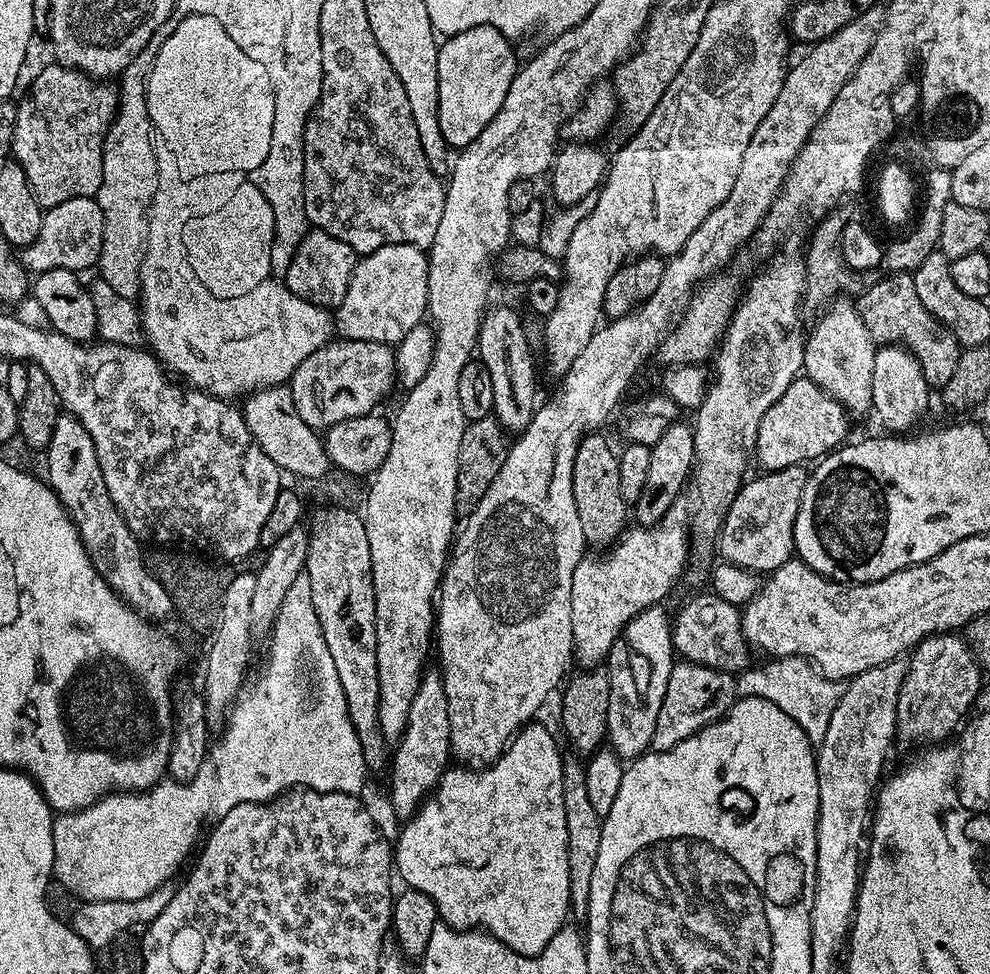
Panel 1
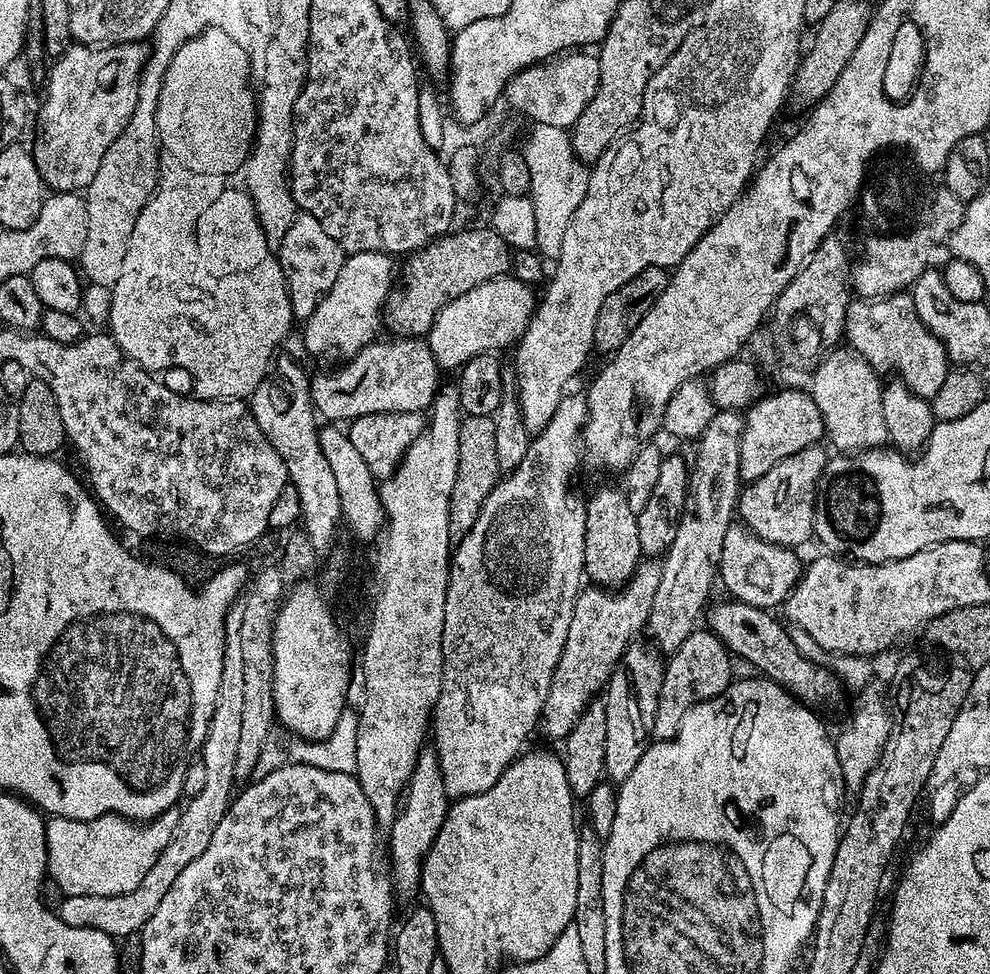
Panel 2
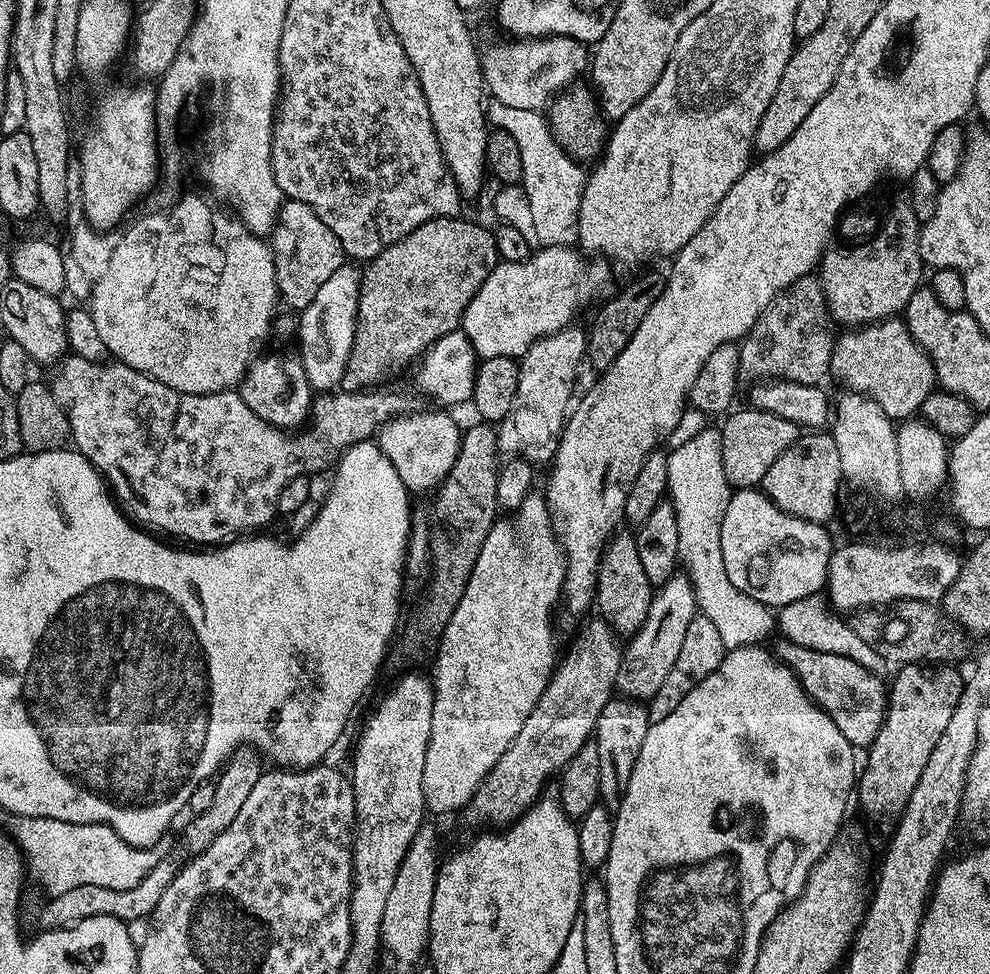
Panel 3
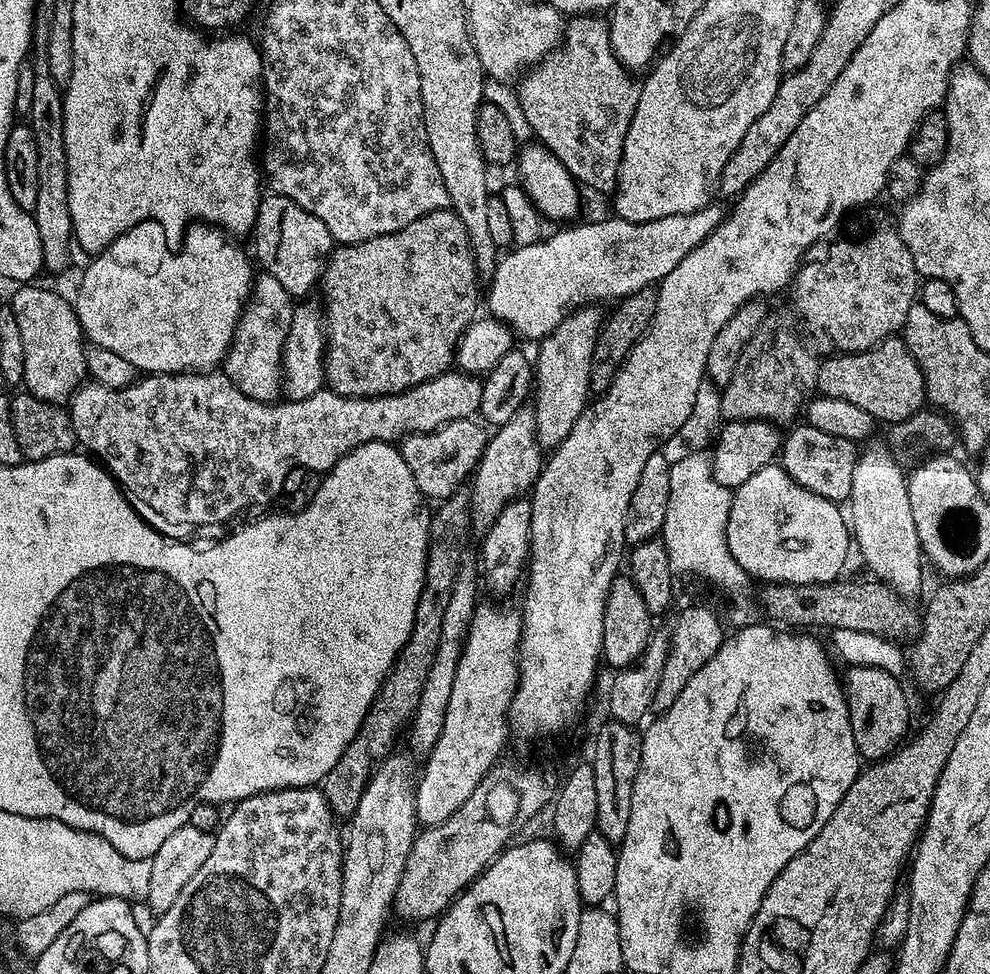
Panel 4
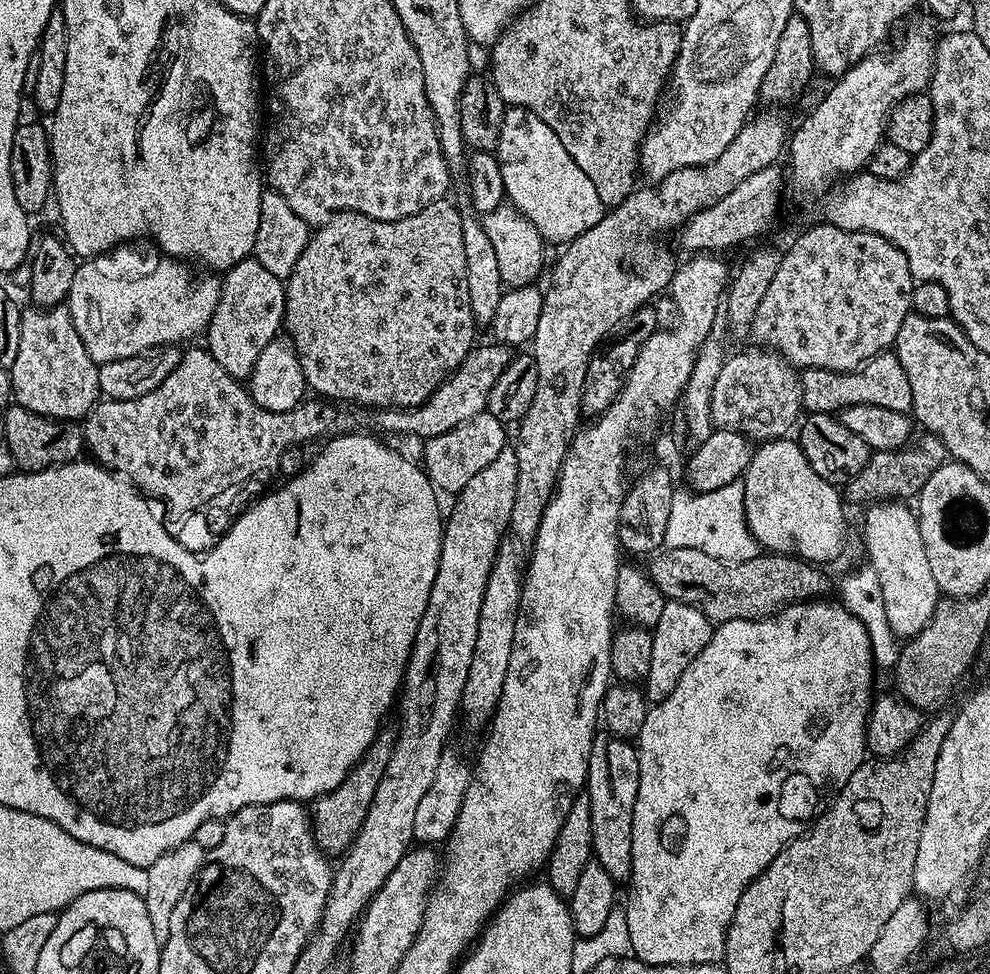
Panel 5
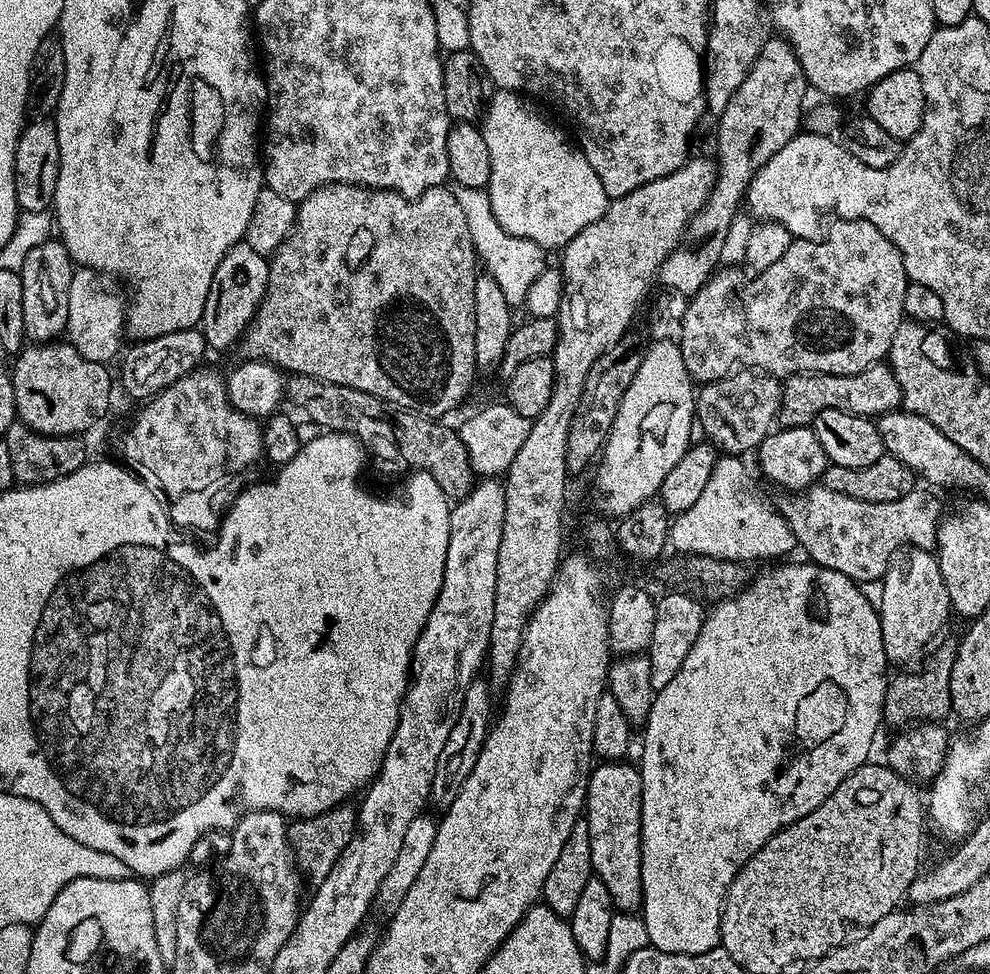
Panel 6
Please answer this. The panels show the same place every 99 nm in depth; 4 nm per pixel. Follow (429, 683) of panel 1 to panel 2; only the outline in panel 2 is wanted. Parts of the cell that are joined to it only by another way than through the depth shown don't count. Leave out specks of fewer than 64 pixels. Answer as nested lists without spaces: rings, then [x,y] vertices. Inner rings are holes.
[[[425,746],[420,749],[414,770],[410,774],[410,782],[404,790],[400,801],[400,812],[390,825],[392,832],[388,836],[388,852],[392,855],[392,891],[397,897],[417,895],[420,892],[422,866],[434,838],[438,838],[438,830],[442,830],[442,822],[450,807],[450,797],[442,782],[442,770],[438,766],[435,747]]]

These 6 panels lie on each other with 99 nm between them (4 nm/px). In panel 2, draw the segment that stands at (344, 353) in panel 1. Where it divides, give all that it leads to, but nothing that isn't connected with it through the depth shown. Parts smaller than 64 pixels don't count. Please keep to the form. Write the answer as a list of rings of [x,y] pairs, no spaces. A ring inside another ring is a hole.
[[[385,338],[377,339],[357,354],[357,356],[345,359],[344,364],[337,372],[320,372],[311,377],[312,402],[316,405],[317,413],[324,416],[325,421],[351,422],[360,416],[374,414],[375,412],[419,412],[431,409],[436,400],[436,393],[442,387],[442,369],[434,358],[434,354],[428,349],[427,343],[420,338]]]

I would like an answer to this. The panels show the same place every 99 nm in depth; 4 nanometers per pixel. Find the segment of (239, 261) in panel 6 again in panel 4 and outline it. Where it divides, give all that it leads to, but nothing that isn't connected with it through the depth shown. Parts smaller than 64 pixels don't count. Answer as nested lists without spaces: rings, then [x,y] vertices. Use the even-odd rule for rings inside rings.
[[[260,274],[253,279],[252,291],[248,294],[248,303],[244,305],[238,326],[234,329],[234,338],[227,345],[222,361],[224,375],[230,378],[230,382],[234,382],[234,386],[238,386],[238,390],[242,390],[242,394],[246,394],[246,398],[254,398],[266,404],[275,401],[281,395],[284,343],[286,334],[290,330],[293,307],[293,296],[278,283],[278,278]]]

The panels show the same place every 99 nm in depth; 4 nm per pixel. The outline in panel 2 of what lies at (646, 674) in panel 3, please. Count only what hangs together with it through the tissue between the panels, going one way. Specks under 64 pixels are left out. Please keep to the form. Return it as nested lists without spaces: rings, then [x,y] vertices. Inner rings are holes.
[[[720,410],[714,419],[710,422],[710,426],[706,426],[706,430],[695,441],[696,447],[696,461],[692,460],[690,464],[690,471],[688,474],[688,497],[684,503],[684,513],[680,519],[678,526],[678,534],[674,534],[674,542],[670,542],[668,551],[662,557],[660,564],[660,577],[658,578],[658,591],[654,594],[654,606],[650,606],[650,618],[648,619],[648,626],[646,629],[646,636],[649,641],[661,653],[671,654],[678,650],[678,646],[682,646],[682,642],[686,642],[686,638],[690,638],[692,632],[697,631],[698,624],[696,619],[701,619],[702,613],[705,611],[706,605],[709,603],[708,595],[712,592],[712,583],[715,585],[718,580],[718,561],[722,554],[722,542],[726,538],[726,530],[733,524],[734,517],[738,512],[738,501],[742,491],[742,481],[739,476],[739,443],[742,440],[742,432],[744,430],[744,417],[739,411],[736,410]]]

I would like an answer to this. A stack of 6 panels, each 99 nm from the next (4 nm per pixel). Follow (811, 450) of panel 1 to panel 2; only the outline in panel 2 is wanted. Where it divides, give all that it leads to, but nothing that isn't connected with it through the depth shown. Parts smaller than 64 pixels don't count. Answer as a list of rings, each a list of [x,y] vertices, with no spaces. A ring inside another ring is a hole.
[[[782,390],[776,394],[769,393],[758,403],[751,405],[743,415],[744,430],[739,443],[739,476],[743,483],[752,483],[766,474],[768,470],[790,454],[796,454],[812,444],[819,443],[825,437],[824,419],[814,405],[814,400],[807,391]]]

